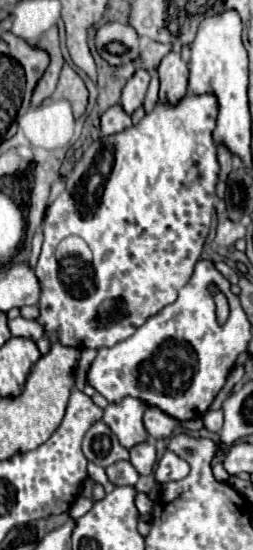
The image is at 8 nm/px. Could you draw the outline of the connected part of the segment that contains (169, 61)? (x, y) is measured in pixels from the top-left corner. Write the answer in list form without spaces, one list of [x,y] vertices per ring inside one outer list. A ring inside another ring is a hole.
[[[172,50],[168,56],[162,58],[158,66],[158,76],[160,76],[158,100],[162,104],[176,106],[186,96],[188,90],[188,66],[176,50]]]

